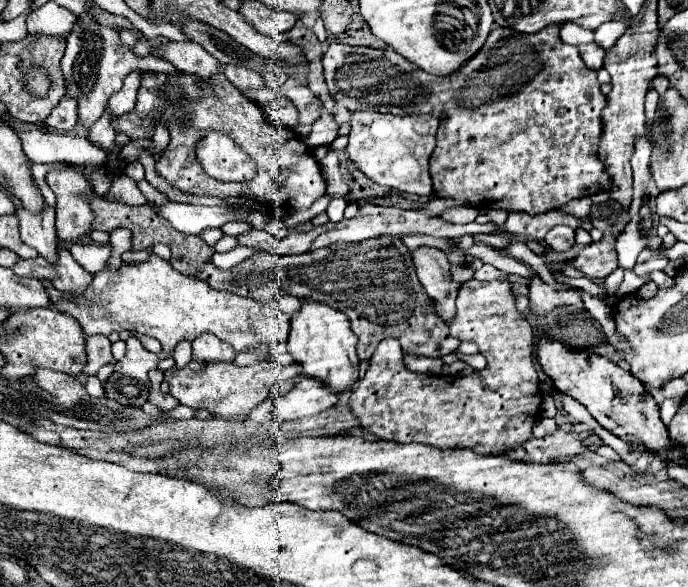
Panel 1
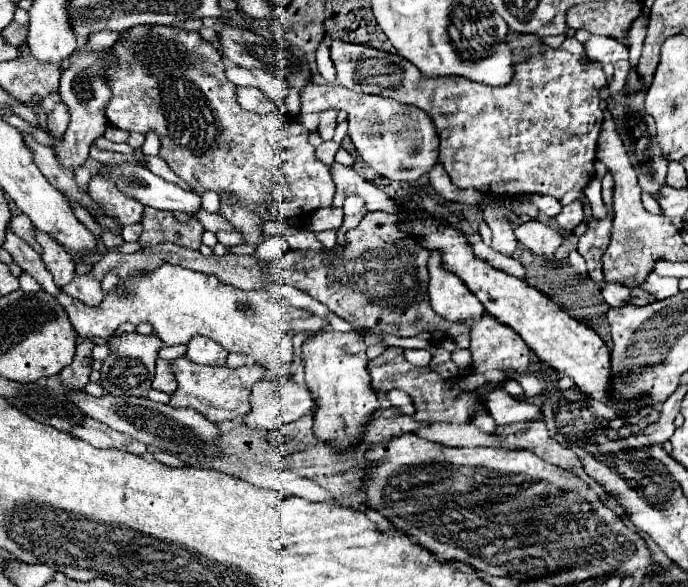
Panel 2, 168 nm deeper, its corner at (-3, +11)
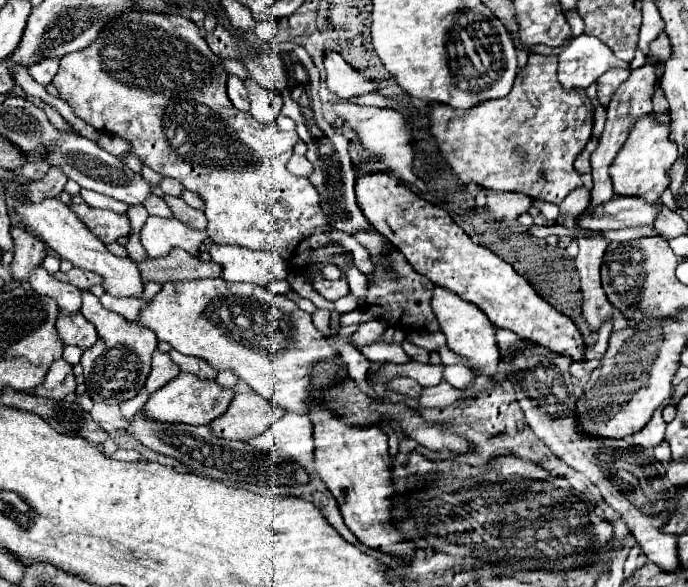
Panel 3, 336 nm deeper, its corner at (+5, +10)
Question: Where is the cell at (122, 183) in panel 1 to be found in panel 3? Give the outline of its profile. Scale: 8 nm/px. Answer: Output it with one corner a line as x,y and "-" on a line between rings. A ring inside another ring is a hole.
72,198
70,208
74,208
76,216
90,228
92,234
96,234
104,244
116,242
120,236
128,236
130,220
126,214
116,214
112,210
100,210
90,208
82,198

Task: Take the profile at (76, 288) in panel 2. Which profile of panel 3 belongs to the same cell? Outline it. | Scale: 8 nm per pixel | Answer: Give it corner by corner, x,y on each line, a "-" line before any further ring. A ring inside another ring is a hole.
82,290
82,316
92,322
98,330
98,342
84,352
82,366
84,366
84,378
86,378
86,392
92,400
104,402
104,404
120,404
124,400
134,398
142,388
150,372
150,358
156,350
156,334
152,330
144,328
142,324
130,324
122,316
106,310
100,300
88,292

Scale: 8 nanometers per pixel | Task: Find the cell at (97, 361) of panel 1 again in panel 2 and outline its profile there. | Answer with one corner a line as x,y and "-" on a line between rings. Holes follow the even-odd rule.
90,339
80,343
76,353
74,353
74,361
60,371
60,383
68,391
84,389
84,385
88,383
90,371
92,371
92,357
90,357
92,355
92,347
94,345
92,345

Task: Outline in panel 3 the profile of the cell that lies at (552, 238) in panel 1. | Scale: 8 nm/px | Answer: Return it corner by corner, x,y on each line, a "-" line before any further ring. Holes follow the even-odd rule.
586,188
572,190
572,194
568,194
564,198
564,202
560,204
560,216
556,222
566,228
572,228
576,222
576,216
580,216
586,210
588,198
590,198
590,190
586,190

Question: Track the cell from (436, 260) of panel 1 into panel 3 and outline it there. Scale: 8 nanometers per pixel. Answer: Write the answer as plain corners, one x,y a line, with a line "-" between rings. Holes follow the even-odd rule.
442,286
434,288
430,304
432,304
432,312
440,322
442,332
446,334
448,348
464,356
472,370
484,370
486,376
494,376
496,366
500,362
500,350
496,346
496,326
492,326
488,316
480,308
476,308
476,304
472,306
472,302
464,302
460,296
456,296
454,292

